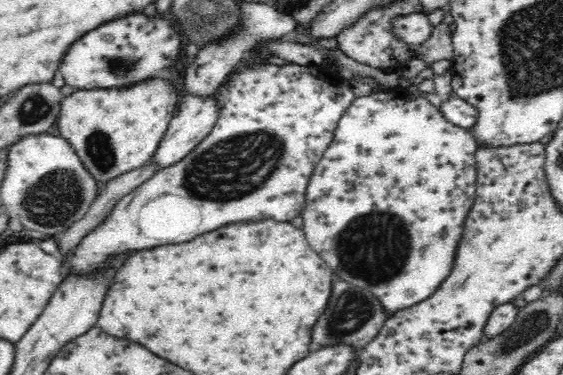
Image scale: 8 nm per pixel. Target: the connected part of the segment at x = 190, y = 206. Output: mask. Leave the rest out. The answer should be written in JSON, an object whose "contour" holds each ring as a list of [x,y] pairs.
{"contour":[[[259,63],[236,68],[214,94],[219,116],[211,133],[181,162],[157,170],[149,180],[123,195],[103,224],[85,235],[66,262],[62,262],[64,273],[89,272],[119,252],[187,242],[225,224],[257,222],[261,218],[291,222],[295,214],[300,216],[303,212],[315,165],[334,139],[343,113],[356,99],[351,85],[351,80],[315,63],[307,66]]]}

